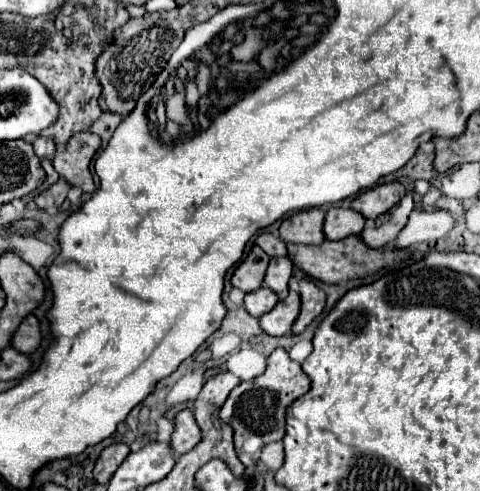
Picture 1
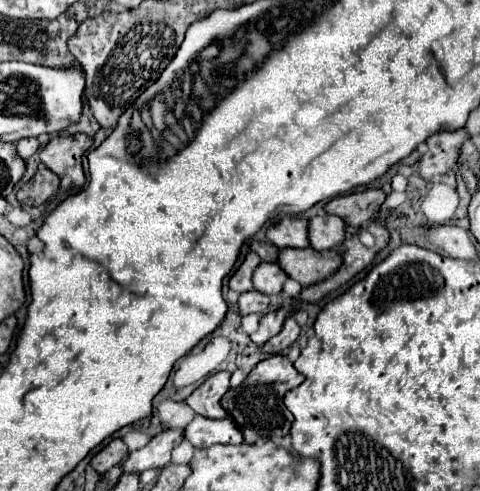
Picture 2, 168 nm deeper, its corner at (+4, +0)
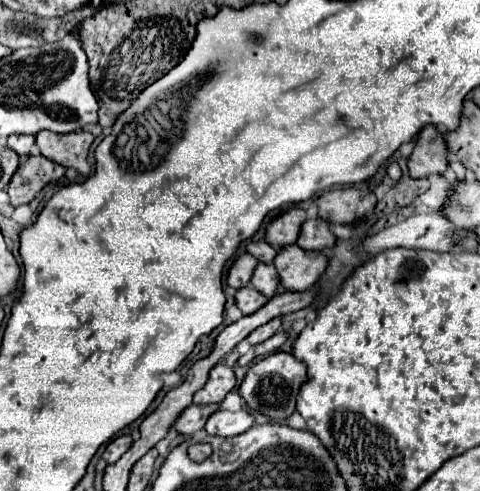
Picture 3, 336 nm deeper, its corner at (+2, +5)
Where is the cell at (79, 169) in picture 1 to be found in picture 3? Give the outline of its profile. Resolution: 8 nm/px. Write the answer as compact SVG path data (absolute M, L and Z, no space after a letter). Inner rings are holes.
M40 131L36 135L36 145L44 157L50 161L74 167L84 177L90 175L90 163L88 163L88 149L94 141L94 135L88 131L74 131L68 135L58 135L52 131Z

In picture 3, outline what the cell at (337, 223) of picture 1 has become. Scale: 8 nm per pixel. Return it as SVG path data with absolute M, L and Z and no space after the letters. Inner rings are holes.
M308 219L302 223L296 245L306 251L312 251L312 249L322 251L322 249L330 249L334 245L334 241L336 239L330 233L330 223L326 223L324 219Z

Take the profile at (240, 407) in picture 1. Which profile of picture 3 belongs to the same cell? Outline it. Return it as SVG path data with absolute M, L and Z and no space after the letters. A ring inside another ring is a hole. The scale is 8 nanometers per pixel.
M276 351L268 357L264 357L262 361L254 363L248 373L246 379L240 385L240 395L244 397L244 401L248 403L248 407L252 411L266 411L274 421L282 421L286 417L290 417L296 409L296 393L300 389L300 385L306 381L306 365L302 361L298 361L292 353L284 353L284 351Z

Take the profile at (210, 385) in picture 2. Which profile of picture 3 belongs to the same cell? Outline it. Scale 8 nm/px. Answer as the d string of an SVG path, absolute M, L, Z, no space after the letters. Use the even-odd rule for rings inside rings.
M218 363L212 367L206 385L194 393L194 403L196 405L220 403L226 397L226 393L234 387L234 383L236 383L234 371L228 365Z

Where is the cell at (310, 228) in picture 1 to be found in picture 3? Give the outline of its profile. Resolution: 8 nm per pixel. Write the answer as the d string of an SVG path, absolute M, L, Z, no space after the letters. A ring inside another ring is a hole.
M292 207L280 217L276 217L268 227L266 227L266 243L274 245L276 249L292 245L298 239L300 227L306 221L306 211L300 207Z

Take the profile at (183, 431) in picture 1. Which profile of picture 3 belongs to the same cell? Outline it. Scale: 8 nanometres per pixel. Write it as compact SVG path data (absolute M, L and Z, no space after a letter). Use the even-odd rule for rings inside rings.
M216 411L208 421L206 421L206 431L210 435L220 435L220 437L234 437L244 431L248 431L254 425L254 417L250 411Z

